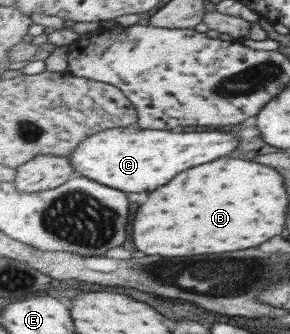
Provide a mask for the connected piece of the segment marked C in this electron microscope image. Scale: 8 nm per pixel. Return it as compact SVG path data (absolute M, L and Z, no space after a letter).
M136 125L126 128L105 129L87 136L85 141L71 154L75 171L85 177L93 177L93 181L101 181L103 185L141 193L153 191L165 183L169 183L175 175L195 165L203 165L233 153L239 145L237 136L224 131L167 131L143 129Z

